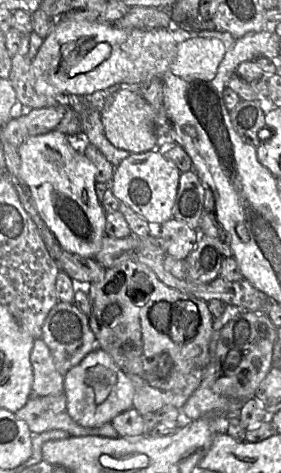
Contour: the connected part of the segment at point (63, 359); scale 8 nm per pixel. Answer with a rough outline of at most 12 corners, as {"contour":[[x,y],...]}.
{"contour":[[59,301],[42,339],[63,376],[97,349],[89,318]]}

